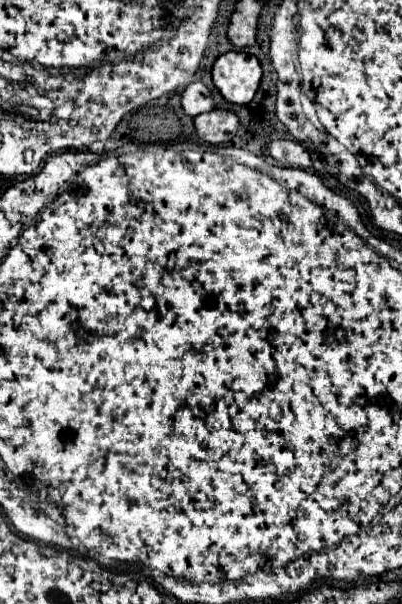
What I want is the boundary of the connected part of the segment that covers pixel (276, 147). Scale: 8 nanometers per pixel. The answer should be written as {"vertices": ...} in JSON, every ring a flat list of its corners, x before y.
{"vertices":[[277,139,273,143,269,143,269,153,273,155,273,159,279,165,285,167,301,167,301,169,309,169,313,165,309,151,297,143,297,141,289,141,289,139]]}

